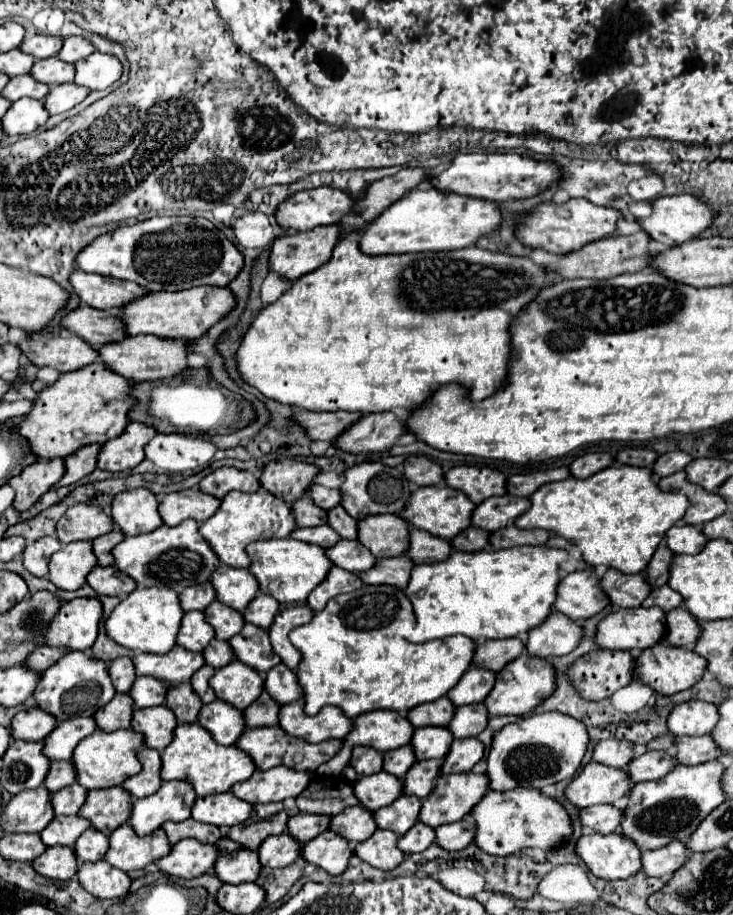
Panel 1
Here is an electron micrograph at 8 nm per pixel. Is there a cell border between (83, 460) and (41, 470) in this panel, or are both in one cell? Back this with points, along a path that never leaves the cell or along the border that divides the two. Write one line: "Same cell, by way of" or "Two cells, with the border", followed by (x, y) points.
Two cells, with the border (55, 488), (55, 486), (58, 484), (58, 481), (60, 481), (60, 479), (62, 479), (62, 477), (64, 477), (64, 475), (66, 474), (65, 458)

